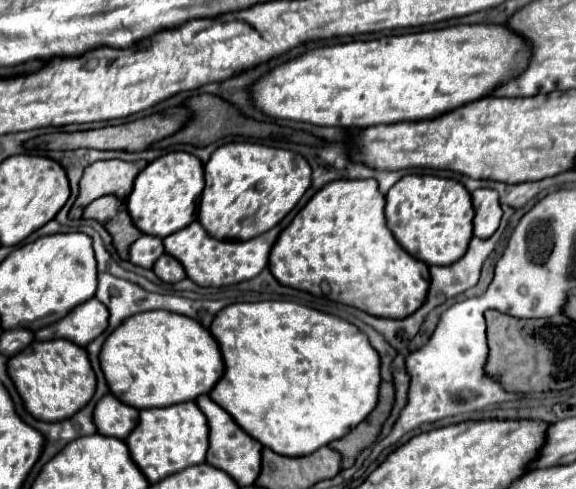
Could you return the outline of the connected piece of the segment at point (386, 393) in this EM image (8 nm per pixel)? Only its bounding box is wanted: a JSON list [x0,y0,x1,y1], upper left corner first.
[329,383,395,467]

